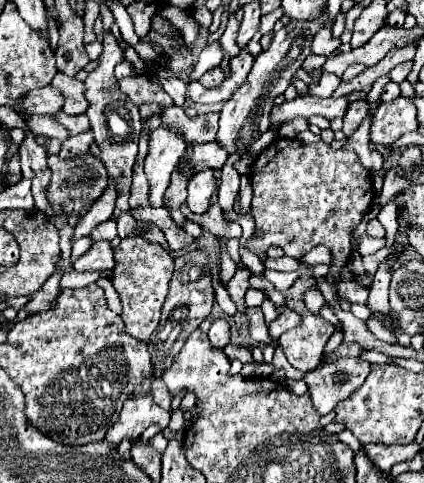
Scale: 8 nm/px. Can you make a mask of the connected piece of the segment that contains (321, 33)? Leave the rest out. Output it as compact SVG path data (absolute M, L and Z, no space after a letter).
M323 27L323 29L319 29L319 31L315 33L315 37L313 37L311 53L315 53L315 55L327 55L327 57L329 57L339 45L341 45L341 41L339 41L339 39L333 39L331 29Z

